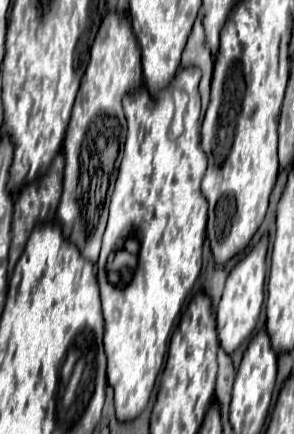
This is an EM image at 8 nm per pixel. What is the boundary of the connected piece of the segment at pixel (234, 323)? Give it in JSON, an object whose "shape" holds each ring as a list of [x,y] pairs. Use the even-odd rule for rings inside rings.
{"shape":[[[261,238],[257,246],[231,270],[223,298],[217,306],[217,330],[219,330],[219,342],[221,348],[231,356],[243,342],[247,342],[253,336],[253,330],[257,326],[261,306],[263,306],[263,290],[265,290],[265,274],[267,274],[267,264],[265,264],[265,254],[267,254],[267,240]]]}

